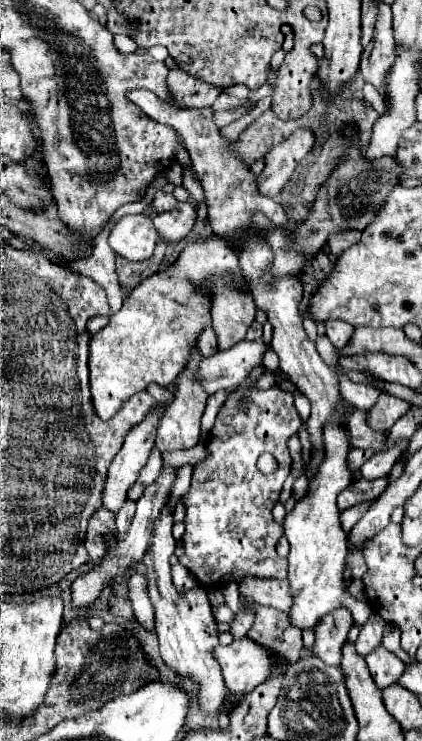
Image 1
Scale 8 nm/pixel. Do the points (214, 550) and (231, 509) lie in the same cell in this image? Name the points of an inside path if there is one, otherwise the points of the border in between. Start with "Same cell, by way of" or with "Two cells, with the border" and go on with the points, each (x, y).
Same cell, by way of (208, 521)

